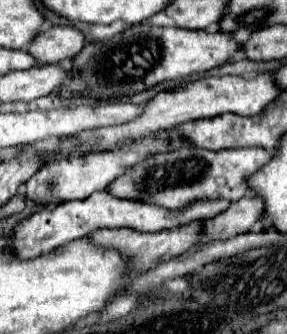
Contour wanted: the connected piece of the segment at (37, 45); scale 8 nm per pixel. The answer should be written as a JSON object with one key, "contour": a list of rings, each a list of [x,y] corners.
{"contour":[[[52,26],[42,30],[28,52],[38,60],[38,64],[58,64],[74,58],[86,44],[86,36],[74,26]]]}

